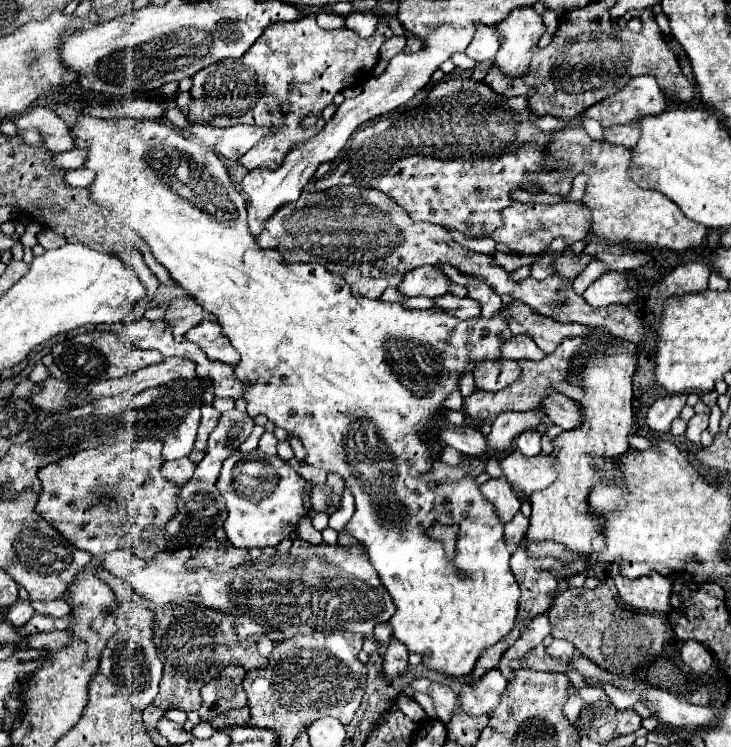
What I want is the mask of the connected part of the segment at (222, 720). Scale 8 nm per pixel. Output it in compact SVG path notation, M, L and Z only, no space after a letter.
M241 708L241 710L231 710L231 712L225 712L221 716L217 716L213 720L213 728L215 730L221 730L221 728L227 728L227 726L249 726L249 708Z

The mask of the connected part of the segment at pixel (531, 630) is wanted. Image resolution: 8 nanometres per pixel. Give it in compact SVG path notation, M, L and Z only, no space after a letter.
M547 614L543 616L535 616L531 620L531 624L527 626L527 632L501 656L501 662L499 662L499 672L511 680L511 676L515 676L515 670L511 668L511 662L513 660L519 660L519 658L525 658L525 654L543 642L543 638L549 634L549 620L547 620Z

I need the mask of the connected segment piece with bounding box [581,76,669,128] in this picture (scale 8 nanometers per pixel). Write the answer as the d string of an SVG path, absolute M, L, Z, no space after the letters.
M637 76L613 96L587 108L581 116L593 118L607 128L635 122L641 116L661 114L667 102L669 100L661 94L653 76Z

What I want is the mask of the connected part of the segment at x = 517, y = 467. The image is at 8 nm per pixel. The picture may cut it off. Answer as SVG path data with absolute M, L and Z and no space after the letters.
M513 450L501 458L501 468L509 482L517 484L517 488L527 496L547 488L555 480L555 466L551 464L549 454L527 458L519 450Z

